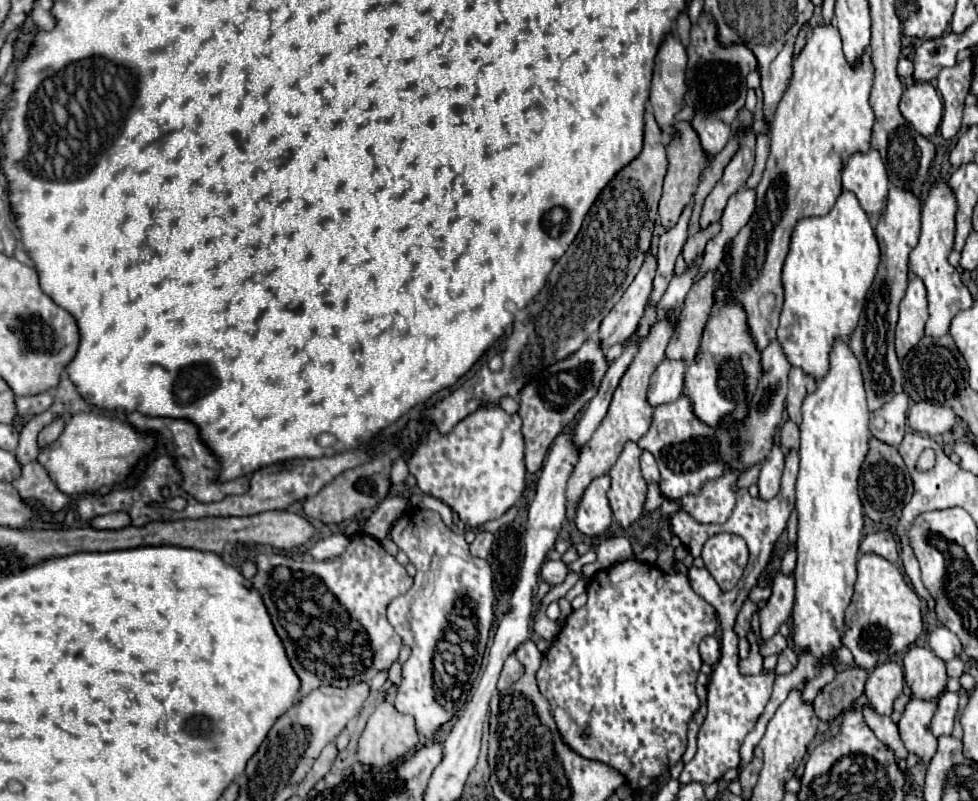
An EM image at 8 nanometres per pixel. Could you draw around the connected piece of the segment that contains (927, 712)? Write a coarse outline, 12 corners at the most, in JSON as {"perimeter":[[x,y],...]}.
{"perimeter":[[910,698],[900,738],[908,752],[930,764],[936,736],[930,732],[936,702]]}

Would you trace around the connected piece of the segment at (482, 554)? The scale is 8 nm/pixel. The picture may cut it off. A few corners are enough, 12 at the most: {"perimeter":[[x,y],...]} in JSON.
{"perimeter":[[488,532],[476,534],[470,552],[487,560],[494,546],[494,536]]}

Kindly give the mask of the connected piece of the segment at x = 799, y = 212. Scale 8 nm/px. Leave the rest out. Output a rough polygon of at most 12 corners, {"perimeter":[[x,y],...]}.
{"perimeter":[[816,26],[772,120],[756,212],[726,254],[760,352],[796,220],[868,152],[874,66]]}

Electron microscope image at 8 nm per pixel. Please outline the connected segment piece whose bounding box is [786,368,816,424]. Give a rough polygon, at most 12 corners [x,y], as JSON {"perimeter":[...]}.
{"perimeter":[[792,368],[786,410],[800,424],[802,402],[816,390],[816,380]]}

